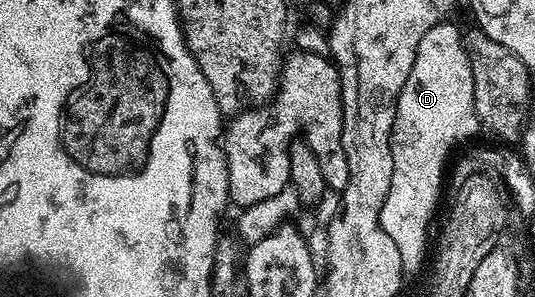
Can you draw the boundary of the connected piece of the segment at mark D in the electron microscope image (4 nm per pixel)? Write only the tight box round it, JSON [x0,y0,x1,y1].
[380,23,480,274]

